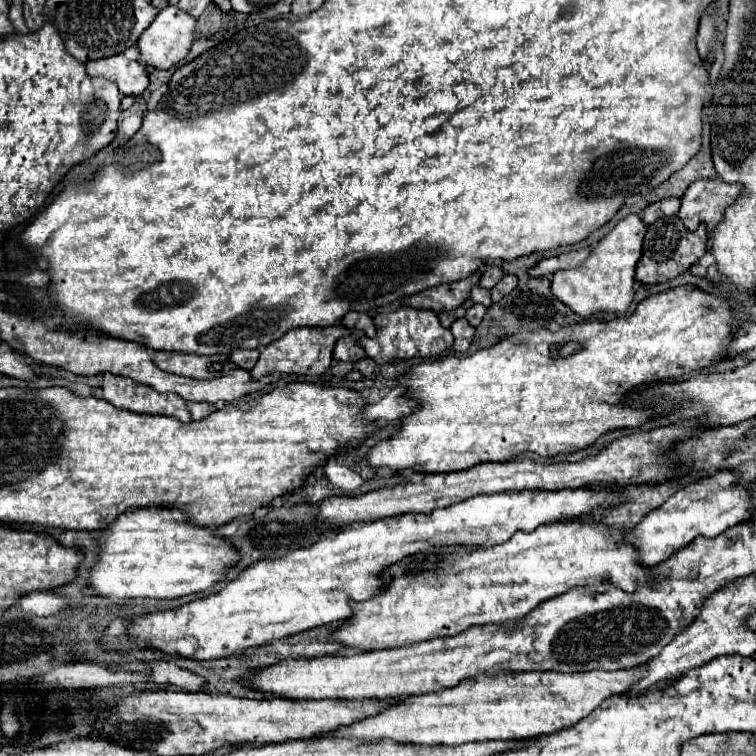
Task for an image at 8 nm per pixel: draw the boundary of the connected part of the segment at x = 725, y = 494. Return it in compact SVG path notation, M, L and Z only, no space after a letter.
M720 470L710 478L694 482L674 496L670 496L658 510L650 512L630 534L626 536L638 550L644 566L656 566L668 560L674 552L688 546L696 536L714 538L724 530L750 520L754 504L750 502L750 492L744 486L738 486L738 472Z

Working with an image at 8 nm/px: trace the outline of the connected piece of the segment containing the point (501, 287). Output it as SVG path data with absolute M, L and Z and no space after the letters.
M506 274L490 292L492 292L492 302L500 302L502 300L502 296L506 296L506 294L510 294L512 290L514 290L514 286L516 286L516 282L518 282L518 278L516 276L512 276L512 274Z

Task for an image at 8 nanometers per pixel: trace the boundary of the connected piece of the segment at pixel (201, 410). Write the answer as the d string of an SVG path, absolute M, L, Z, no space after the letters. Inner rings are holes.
M188 402L192 420L202 420L206 416L210 416L216 410L216 404L206 404L206 402Z

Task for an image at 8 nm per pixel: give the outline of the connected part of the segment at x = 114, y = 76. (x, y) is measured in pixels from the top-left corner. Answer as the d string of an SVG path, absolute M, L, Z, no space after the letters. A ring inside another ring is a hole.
M130 48L114 58L86 62L88 76L104 76L118 84L124 96L140 96L148 88L146 68L138 62L138 50Z

